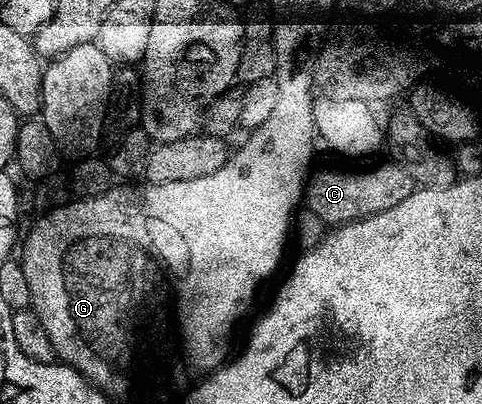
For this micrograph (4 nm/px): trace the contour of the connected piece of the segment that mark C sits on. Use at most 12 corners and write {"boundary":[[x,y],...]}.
{"boundary":[[392,162],[316,169],[303,193],[325,225],[371,218],[411,198]]}

